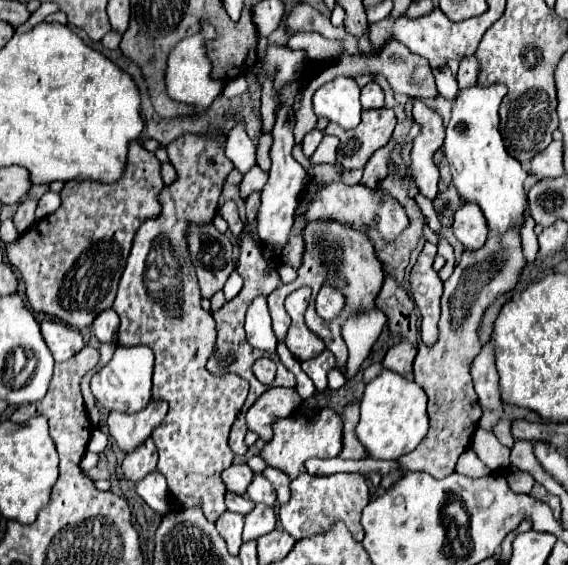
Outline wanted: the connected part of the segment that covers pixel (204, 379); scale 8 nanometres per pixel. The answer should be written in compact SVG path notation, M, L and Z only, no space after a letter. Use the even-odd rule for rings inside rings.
M213 128L209 134L185 134L167 146L169 160L177 170L177 180L171 186L167 186L165 192L159 194L159 202L163 206L161 214L157 218L145 220L141 228L137 230L127 266L119 280L117 298L113 302L113 310L121 318L117 342L121 346L145 344L155 352L153 398L165 400L169 404L169 412L165 420L151 434L159 454L157 470L167 478L169 496L173 503L182 508L199 506L209 522L215 522L219 514L225 512L225 484L221 480L221 472L229 468L235 458L227 440L229 440L231 424L235 416L239 414L249 390L249 384L231 372L213 376L207 370L207 360L215 354L217 330L215 330L215 320L211 312L205 312L201 308L197 276L189 260L187 242L185 242L187 222L211 222L213 214L217 212L217 200L223 188L225 176L231 172L231 162L225 158L223 150L225 150L225 134L221 128ZM171 250L175 252L177 264L171 264L173 260Z

